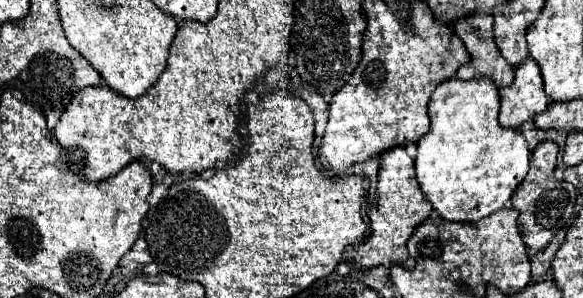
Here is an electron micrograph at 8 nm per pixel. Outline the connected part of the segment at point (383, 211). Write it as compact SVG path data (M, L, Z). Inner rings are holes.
M390 148L380 156L378 170L378 202L368 208L370 236L354 248L353 261L361 266L392 266L402 264L412 268L414 260L406 250L406 242L414 228L430 216L432 204L426 200L424 192L414 174L414 160L408 156L406 148Z

